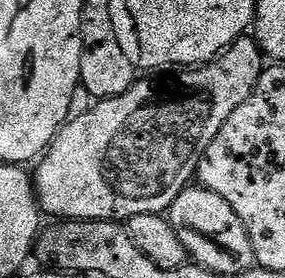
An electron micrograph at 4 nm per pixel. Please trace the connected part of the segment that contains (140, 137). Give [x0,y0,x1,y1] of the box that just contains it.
[33,38,266,222]

